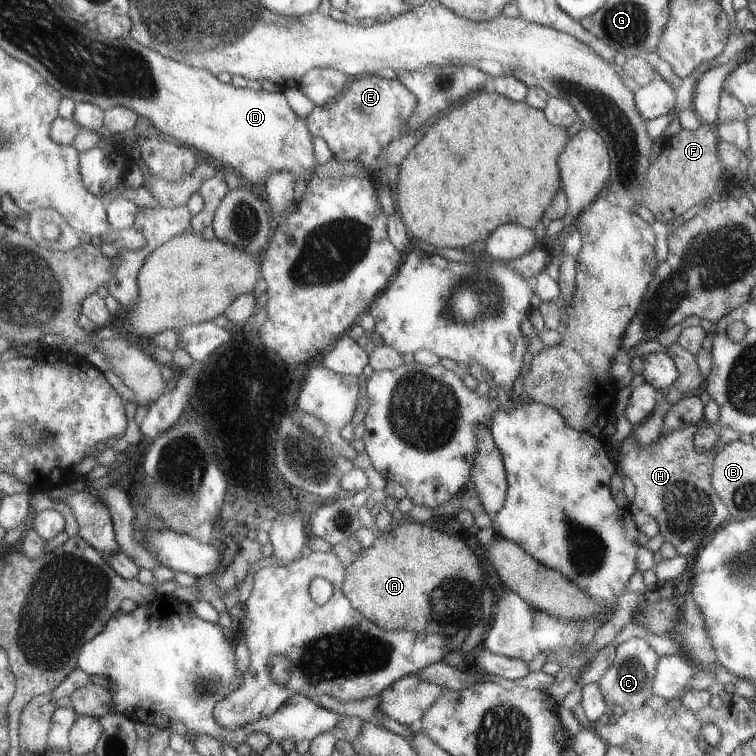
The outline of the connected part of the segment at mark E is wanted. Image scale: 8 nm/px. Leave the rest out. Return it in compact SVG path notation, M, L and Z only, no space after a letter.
M362 75L350 81L348 89L336 99L335 103L327 108L315 108L307 116L306 121L313 136L323 138L329 144L329 148L333 149L335 157L339 160L359 162L365 166L365 170L373 177L374 181L381 182L382 180L388 183L396 181L398 166L389 166L389 164L379 166L379 162L375 158L381 154L381 150L393 138L405 135L405 130L408 129L408 119L412 116L415 108L416 96L397 79L384 79L377 75Z

